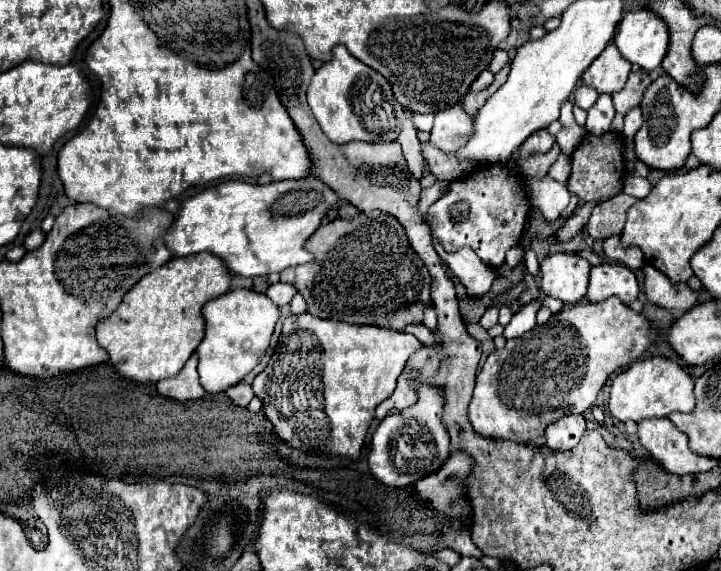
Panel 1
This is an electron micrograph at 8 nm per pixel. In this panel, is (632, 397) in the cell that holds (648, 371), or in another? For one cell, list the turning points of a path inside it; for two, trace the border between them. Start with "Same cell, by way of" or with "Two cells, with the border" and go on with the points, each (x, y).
Same cell, by way of (634, 395)

